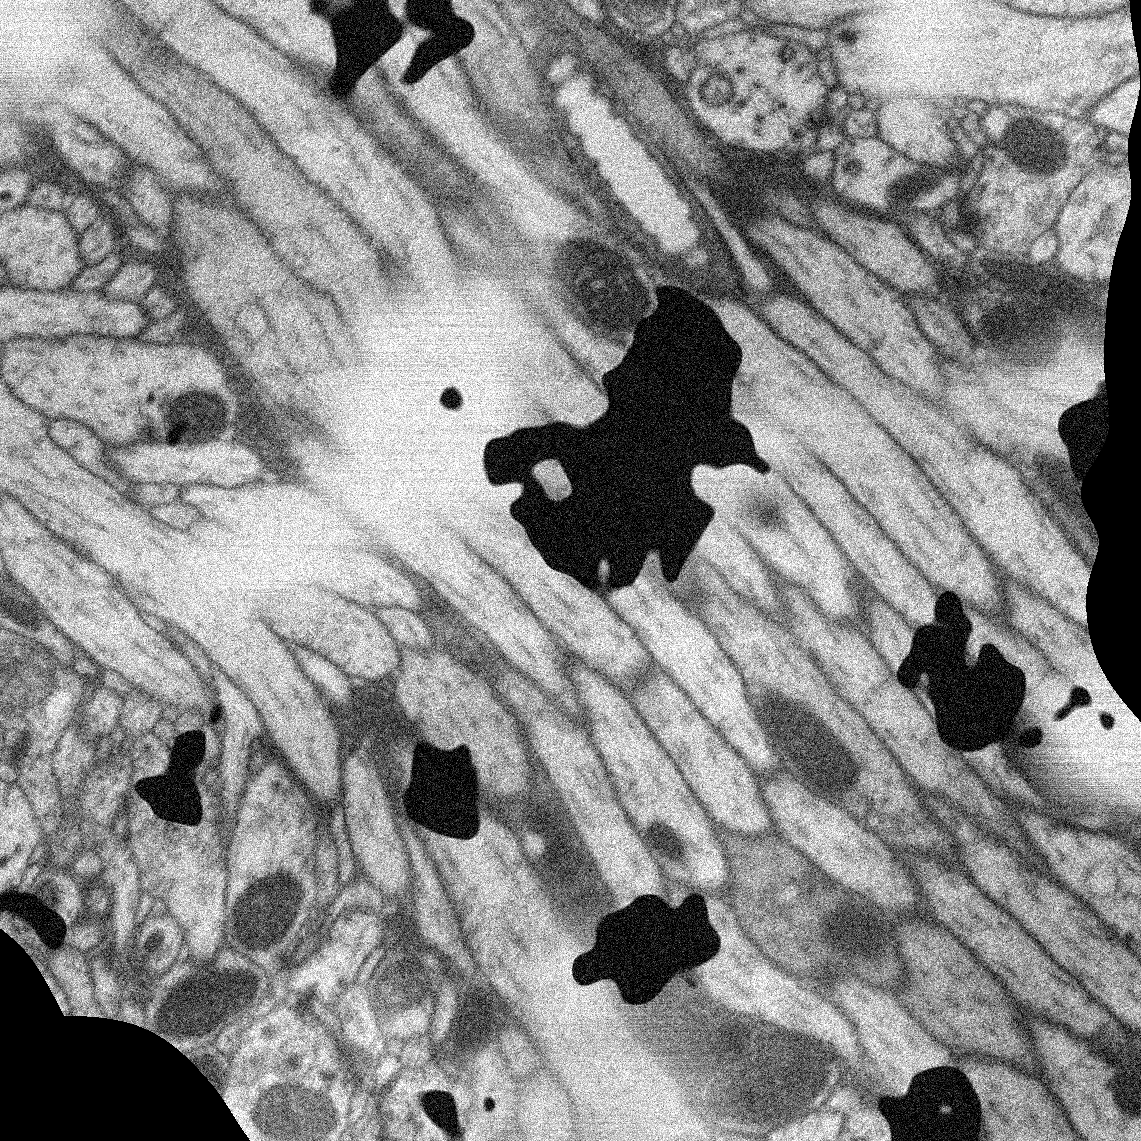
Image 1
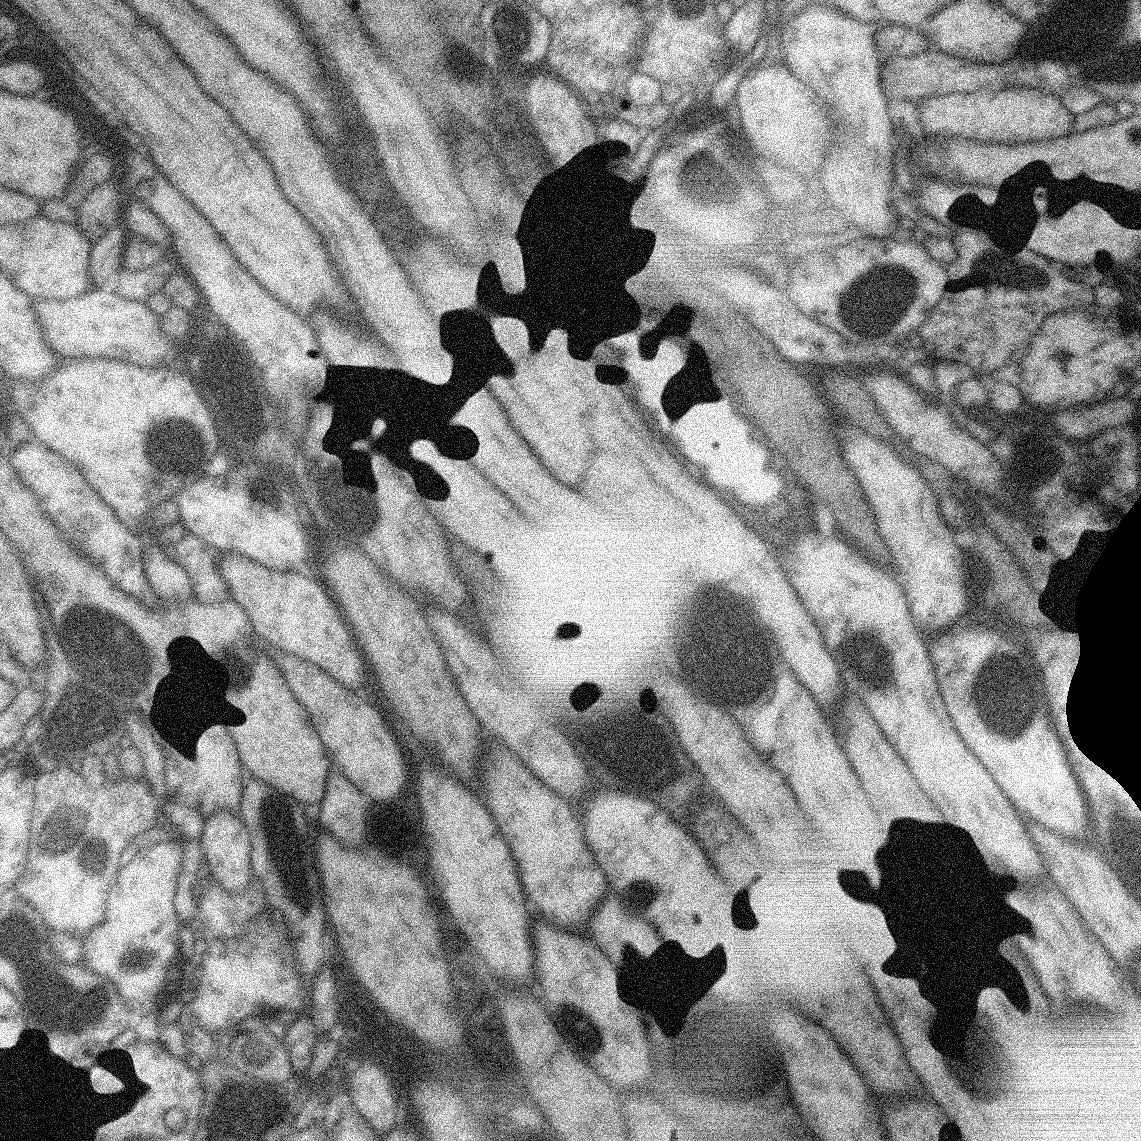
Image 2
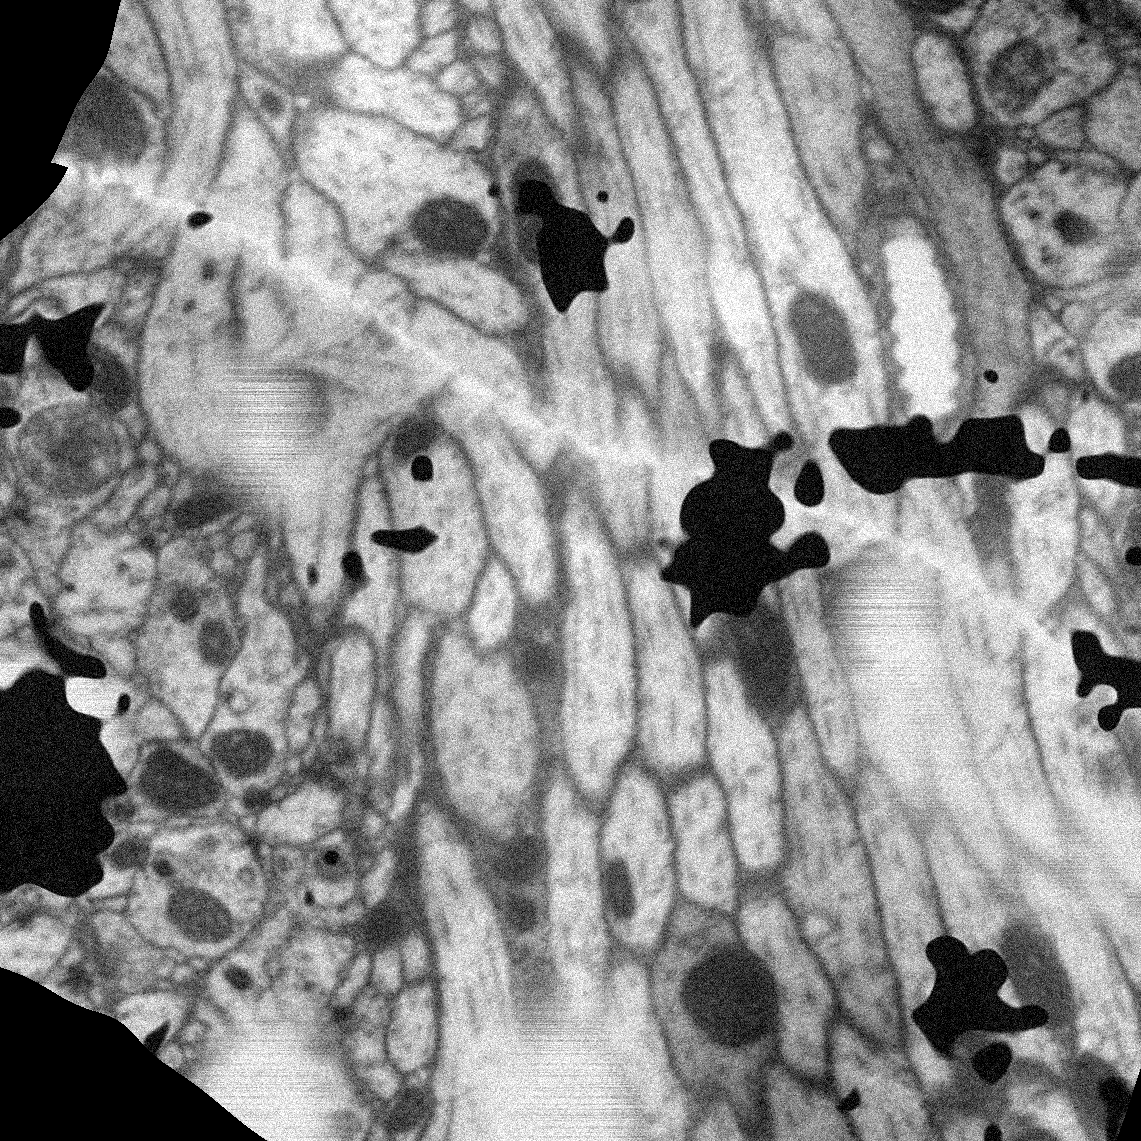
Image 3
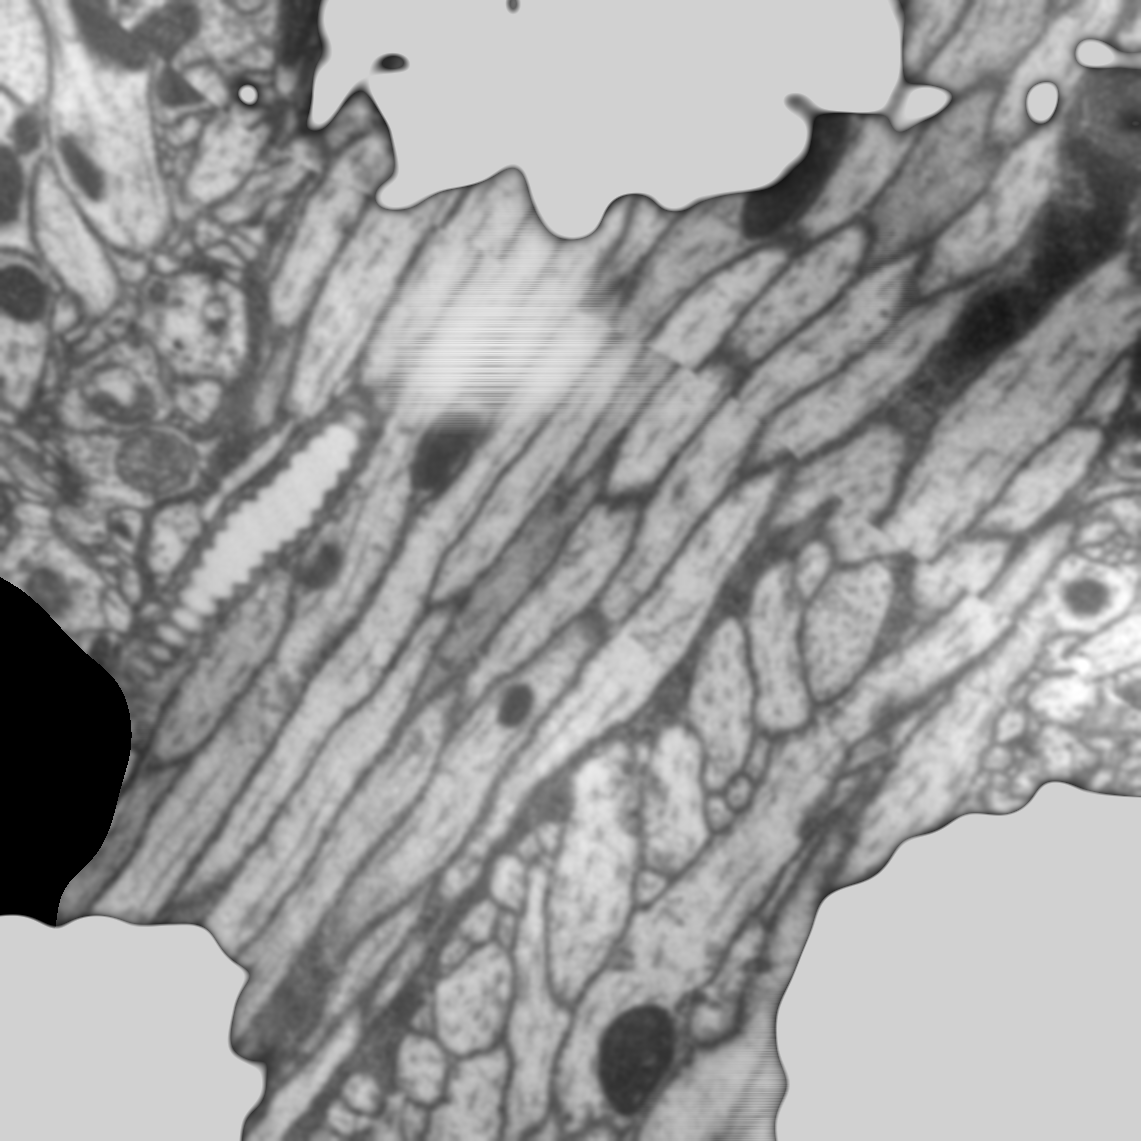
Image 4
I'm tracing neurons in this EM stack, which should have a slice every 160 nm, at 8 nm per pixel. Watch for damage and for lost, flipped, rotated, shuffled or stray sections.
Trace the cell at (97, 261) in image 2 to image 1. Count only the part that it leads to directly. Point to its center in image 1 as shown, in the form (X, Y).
(94, 278)

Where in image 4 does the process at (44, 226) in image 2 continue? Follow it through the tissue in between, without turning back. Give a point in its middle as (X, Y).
(473, 1000)

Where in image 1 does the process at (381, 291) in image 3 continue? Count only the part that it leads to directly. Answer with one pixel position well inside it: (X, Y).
(148, 495)

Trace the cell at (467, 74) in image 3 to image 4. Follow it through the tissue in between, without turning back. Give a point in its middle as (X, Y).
(507, 877)

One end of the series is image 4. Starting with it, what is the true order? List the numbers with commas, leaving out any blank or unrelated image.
4, 1, 3, 2

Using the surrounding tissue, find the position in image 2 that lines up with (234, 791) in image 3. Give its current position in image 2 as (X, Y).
(134, 1010)

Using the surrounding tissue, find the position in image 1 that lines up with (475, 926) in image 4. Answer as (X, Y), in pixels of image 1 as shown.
(84, 253)

